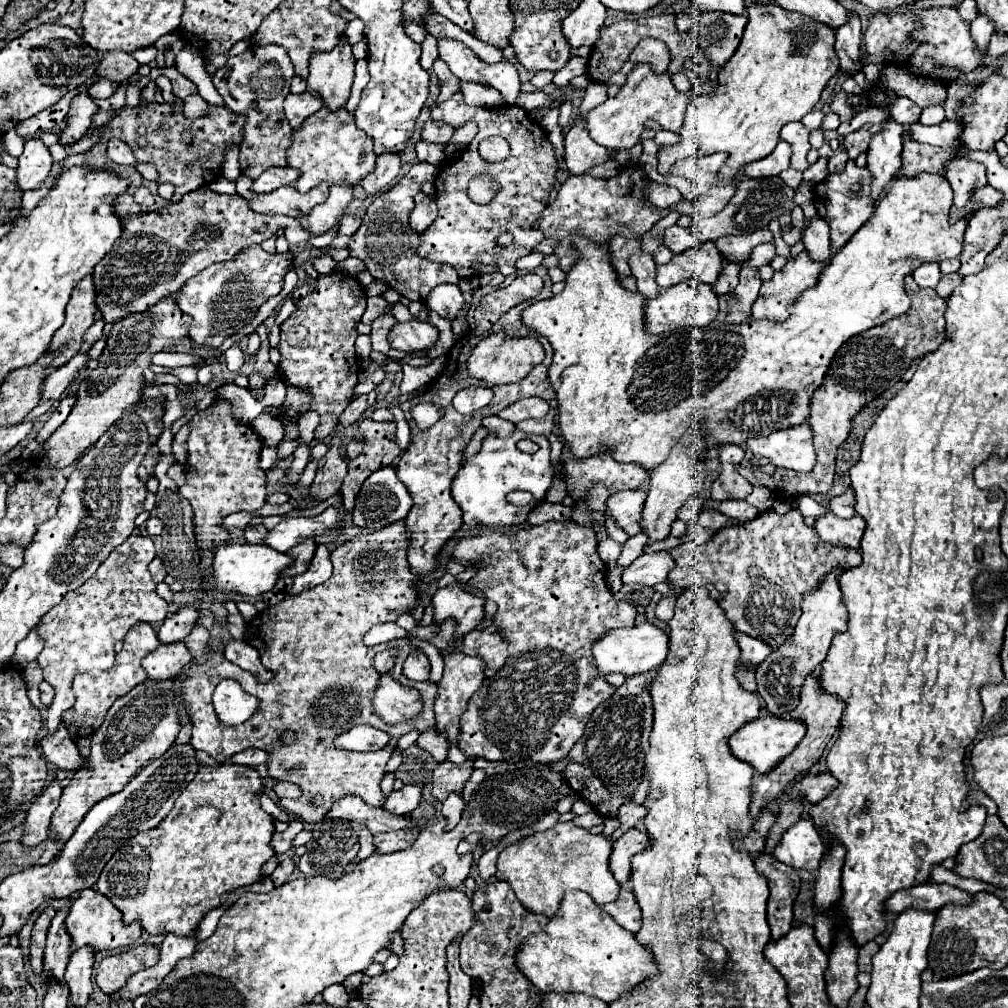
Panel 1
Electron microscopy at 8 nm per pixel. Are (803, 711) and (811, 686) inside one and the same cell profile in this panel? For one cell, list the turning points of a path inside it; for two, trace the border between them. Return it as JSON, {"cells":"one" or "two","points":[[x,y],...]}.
{"cells":"one","points":[[809,709]]}

